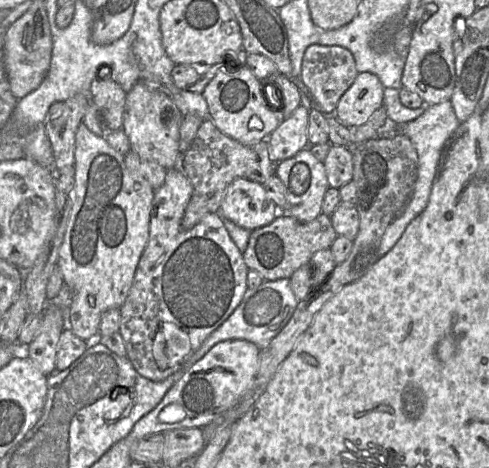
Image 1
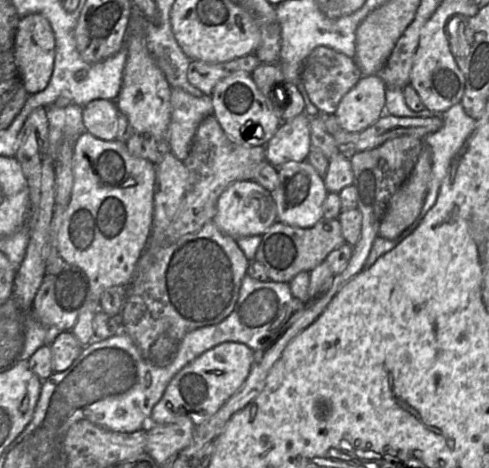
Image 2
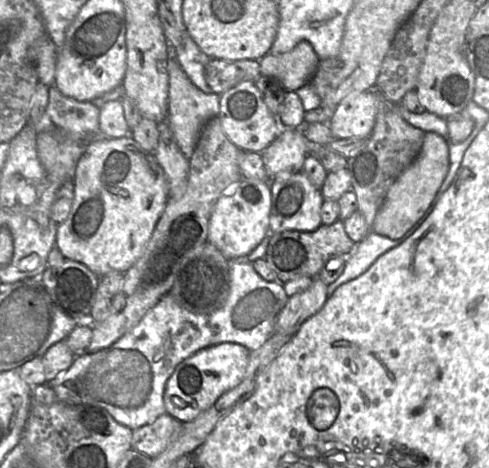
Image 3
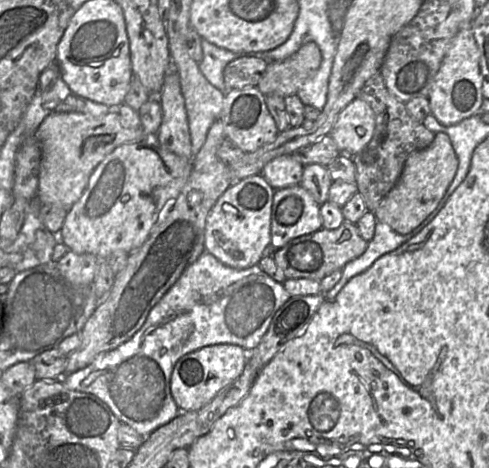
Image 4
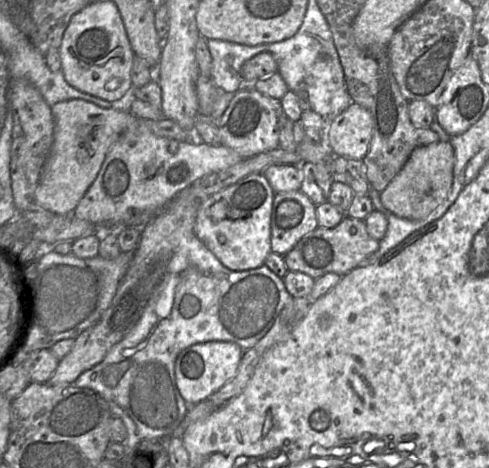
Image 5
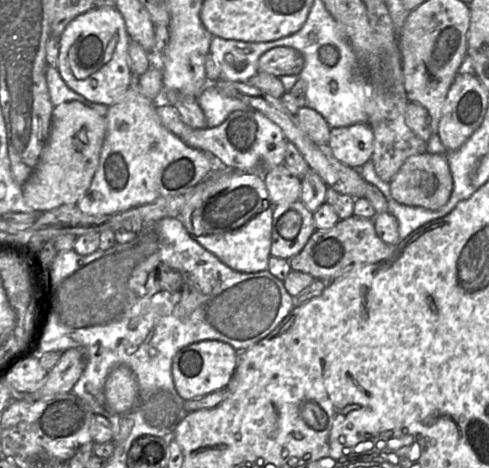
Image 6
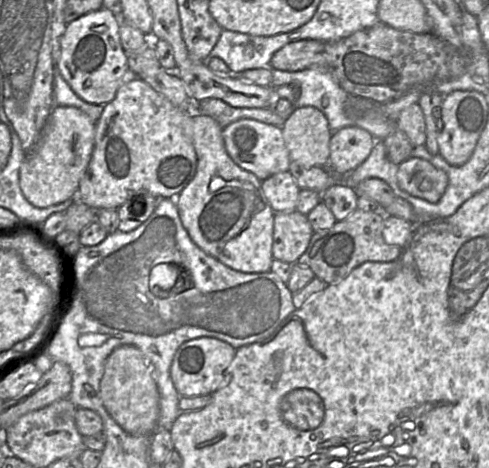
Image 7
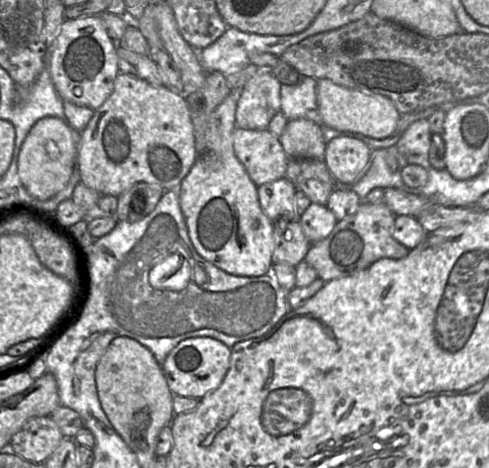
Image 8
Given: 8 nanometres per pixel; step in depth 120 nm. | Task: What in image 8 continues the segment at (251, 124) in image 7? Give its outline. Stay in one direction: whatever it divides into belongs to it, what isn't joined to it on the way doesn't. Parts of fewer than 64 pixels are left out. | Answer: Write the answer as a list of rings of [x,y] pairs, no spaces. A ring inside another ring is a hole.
[[[236,127],[233,132],[233,146],[236,157],[258,187],[285,177],[289,157],[285,153],[279,138],[268,129],[246,130]]]

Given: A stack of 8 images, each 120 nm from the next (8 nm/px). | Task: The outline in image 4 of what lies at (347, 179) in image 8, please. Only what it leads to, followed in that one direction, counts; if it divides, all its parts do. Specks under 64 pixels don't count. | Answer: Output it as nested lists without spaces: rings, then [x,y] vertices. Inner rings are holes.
[[[356,97],[339,113],[329,135],[340,154],[353,157],[370,142],[374,129],[372,108],[366,101]]]

